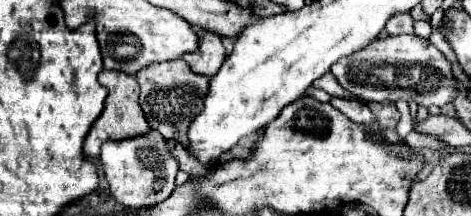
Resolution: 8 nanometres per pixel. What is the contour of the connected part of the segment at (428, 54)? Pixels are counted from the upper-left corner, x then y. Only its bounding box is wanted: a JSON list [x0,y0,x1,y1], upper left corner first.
[331,34,455,106]

